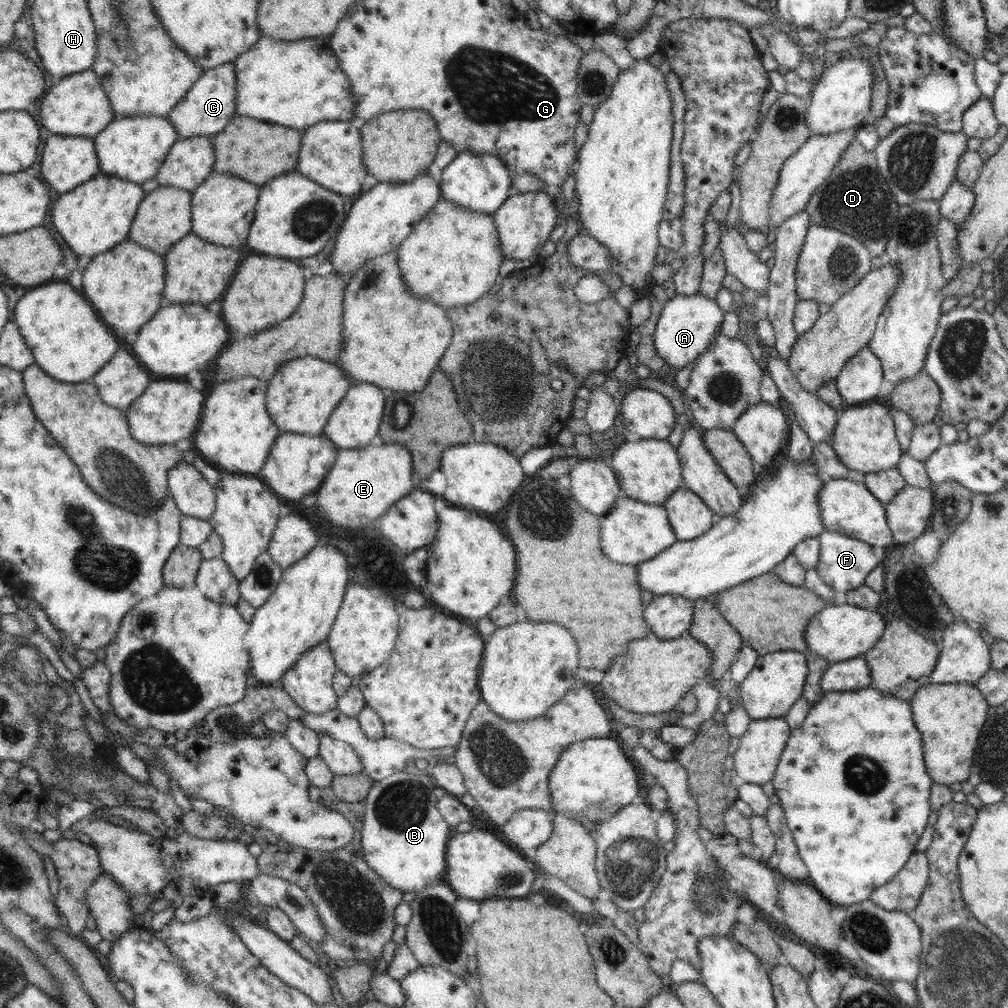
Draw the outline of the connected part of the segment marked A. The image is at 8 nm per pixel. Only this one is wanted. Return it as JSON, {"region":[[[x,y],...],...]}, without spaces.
{"region":[[[699,293],[694,296],[677,294],[662,308],[653,334],[655,351],[666,364],[681,369],[706,352],[714,337],[721,332],[724,314],[725,311],[716,304],[714,298],[708,298]]]}

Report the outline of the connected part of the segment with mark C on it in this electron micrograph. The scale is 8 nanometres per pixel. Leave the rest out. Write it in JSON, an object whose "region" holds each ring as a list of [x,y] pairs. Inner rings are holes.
{"region":[[[225,62],[217,68],[205,69],[190,90],[178,100],[166,118],[178,133],[179,139],[210,137],[222,132],[236,116],[234,63]]]}

